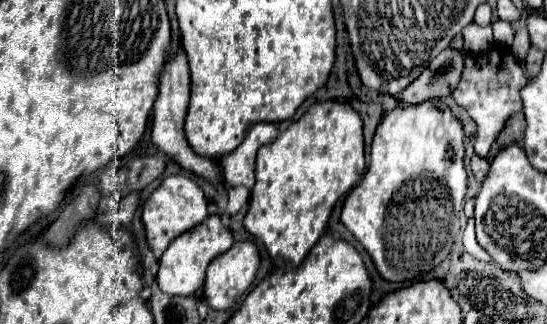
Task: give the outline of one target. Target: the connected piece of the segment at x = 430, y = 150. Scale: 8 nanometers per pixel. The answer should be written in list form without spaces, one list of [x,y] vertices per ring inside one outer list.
[[[442,100],[398,104],[378,124],[370,166],[344,200],[342,222],[390,282],[416,280],[450,252],[466,196],[464,126]]]

